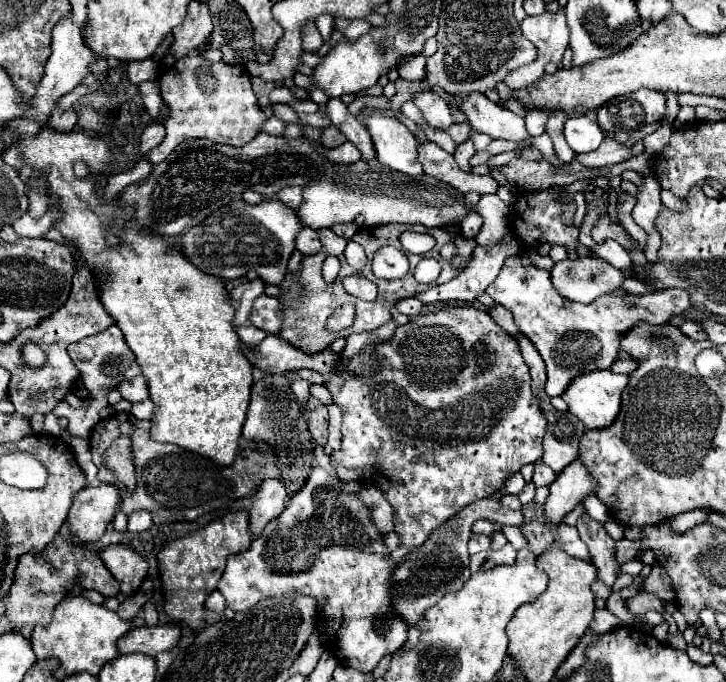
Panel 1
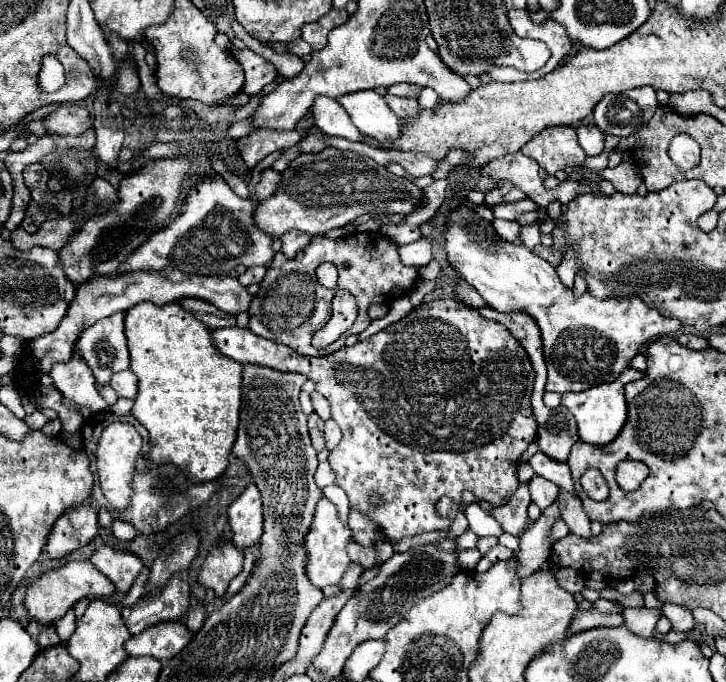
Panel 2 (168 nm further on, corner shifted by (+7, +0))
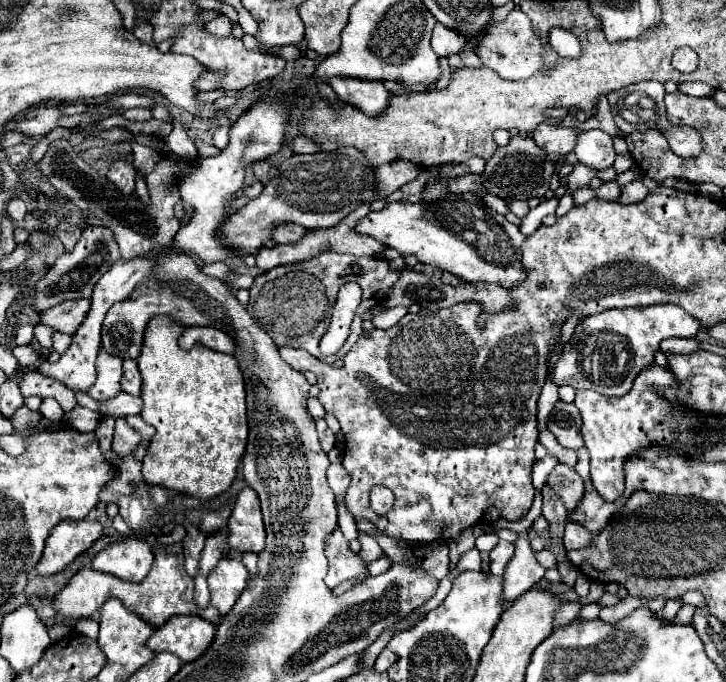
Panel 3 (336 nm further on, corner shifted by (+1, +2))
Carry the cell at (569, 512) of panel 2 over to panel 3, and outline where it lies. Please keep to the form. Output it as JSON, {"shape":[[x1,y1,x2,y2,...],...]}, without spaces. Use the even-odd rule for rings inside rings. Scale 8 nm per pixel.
{"shape":[[559,463,551,471,551,475,547,479,547,485,563,499,563,503,569,511,573,511,583,497,583,479,579,477,579,473,575,473,567,465]]}

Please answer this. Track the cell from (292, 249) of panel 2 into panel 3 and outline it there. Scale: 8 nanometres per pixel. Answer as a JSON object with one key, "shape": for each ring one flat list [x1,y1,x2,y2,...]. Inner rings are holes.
{"shape":[[283,223,279,227,273,229,271,233,271,239,275,243,281,243,281,245,289,245,289,243,297,243,301,237,305,235,305,229,295,225,295,223]]}

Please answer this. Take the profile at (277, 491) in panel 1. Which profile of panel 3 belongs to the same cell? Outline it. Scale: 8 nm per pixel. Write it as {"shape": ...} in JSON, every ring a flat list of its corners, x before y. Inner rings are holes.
{"shape":[[245,487,233,507,227,525,227,543,239,553,261,553,265,547,265,527,261,519,261,507,255,491]]}

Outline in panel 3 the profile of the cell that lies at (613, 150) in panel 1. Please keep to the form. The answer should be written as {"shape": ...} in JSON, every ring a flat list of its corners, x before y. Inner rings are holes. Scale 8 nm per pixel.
{"shape":[[541,123,535,131,533,131,533,139,537,141,539,147,543,147,547,151,547,155,551,155,553,161,557,161,559,153,571,153,575,143,577,143,577,133,569,127,559,127,559,125,549,125,549,123]]}

